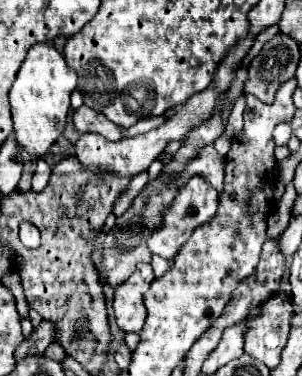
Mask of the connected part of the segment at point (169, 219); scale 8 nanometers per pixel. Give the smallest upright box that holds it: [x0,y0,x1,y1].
[148,176,218,258]

